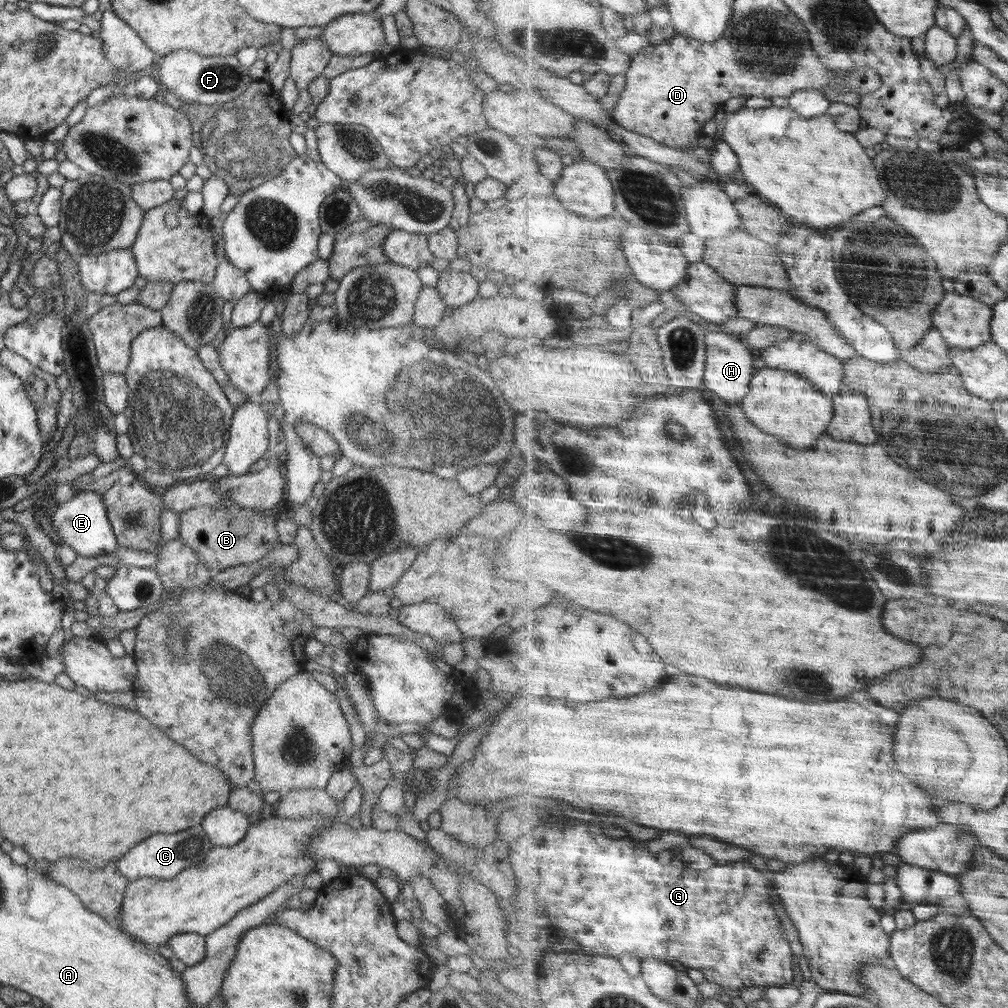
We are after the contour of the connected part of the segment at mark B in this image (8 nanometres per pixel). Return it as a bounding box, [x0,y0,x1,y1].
[178,506,282,573]

